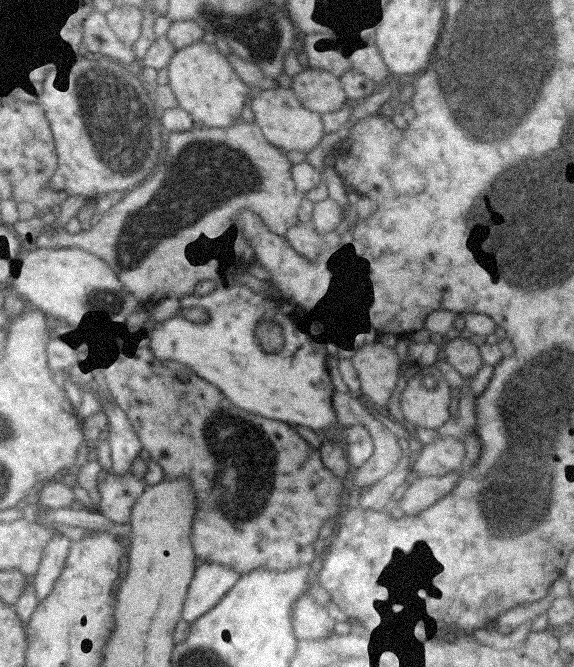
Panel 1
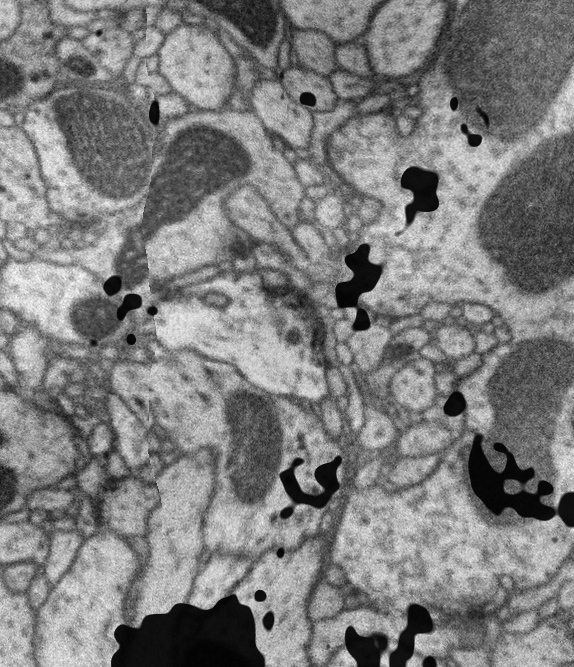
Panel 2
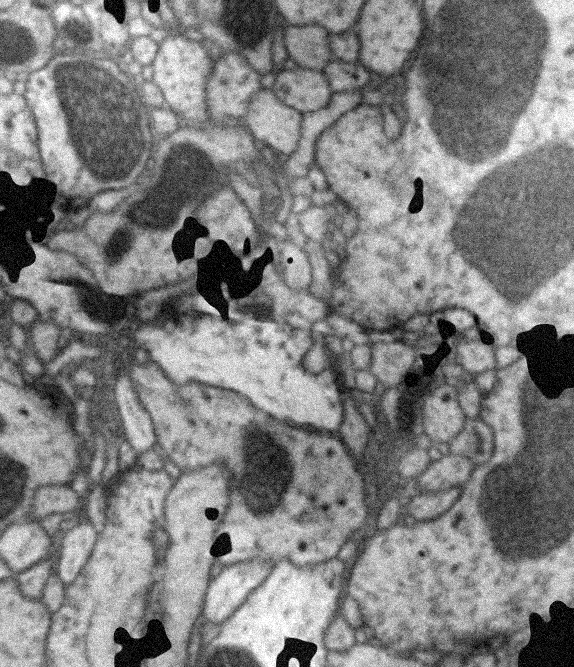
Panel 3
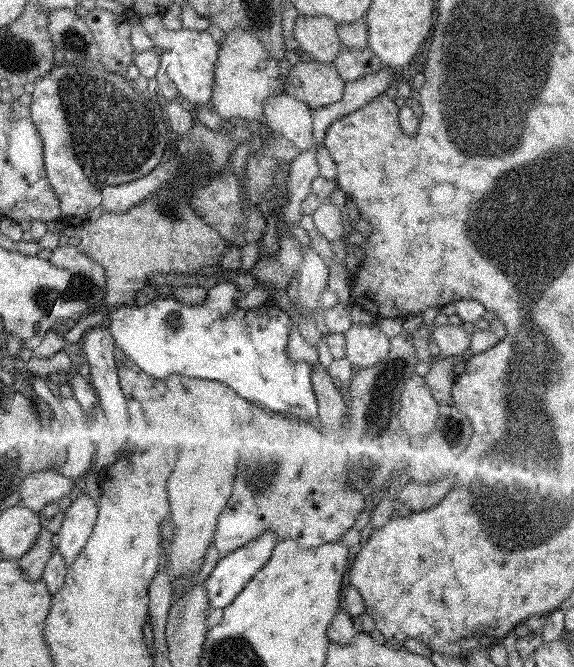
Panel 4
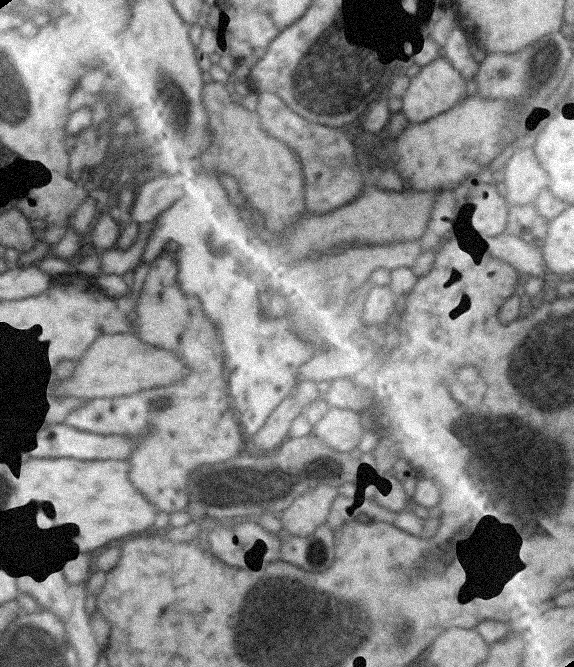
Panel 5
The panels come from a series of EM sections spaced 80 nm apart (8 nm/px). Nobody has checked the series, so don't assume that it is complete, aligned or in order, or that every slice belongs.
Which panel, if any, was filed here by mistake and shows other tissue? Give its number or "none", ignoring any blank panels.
none

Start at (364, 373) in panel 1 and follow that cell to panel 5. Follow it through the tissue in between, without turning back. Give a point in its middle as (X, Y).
(342, 429)

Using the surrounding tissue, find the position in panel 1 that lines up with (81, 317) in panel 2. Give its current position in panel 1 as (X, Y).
(81, 303)

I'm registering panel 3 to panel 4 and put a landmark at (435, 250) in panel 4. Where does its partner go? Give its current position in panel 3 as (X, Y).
(423, 258)

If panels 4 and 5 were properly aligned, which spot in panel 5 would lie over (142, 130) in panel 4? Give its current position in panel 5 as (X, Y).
(346, 93)

